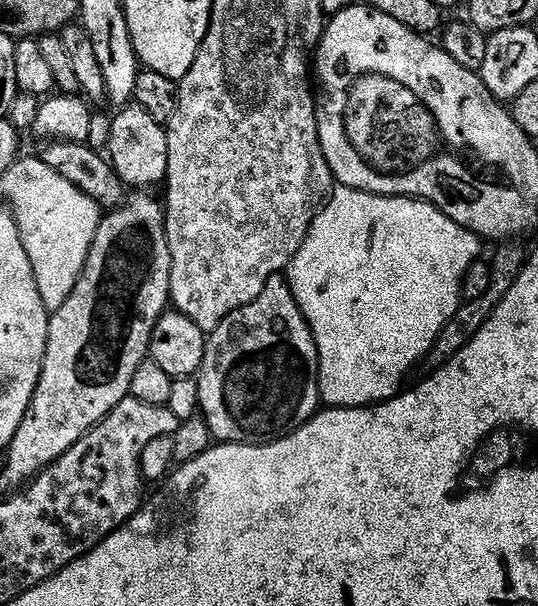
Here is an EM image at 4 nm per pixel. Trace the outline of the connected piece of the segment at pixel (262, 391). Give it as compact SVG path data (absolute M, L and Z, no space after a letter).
M286 275L269 278L269 282L265 282L265 290L261 290L261 294L257 294L249 306L235 313L222 336L227 343L227 356L231 359L227 376L215 365L211 354L204 355L203 364L197 373L199 385L195 388L199 395L199 408L203 411L202 423L209 426L212 437L222 437L219 435L223 432L224 424L231 435L228 437L233 438L236 444L271 444L293 434L315 415L321 404L315 338Z

